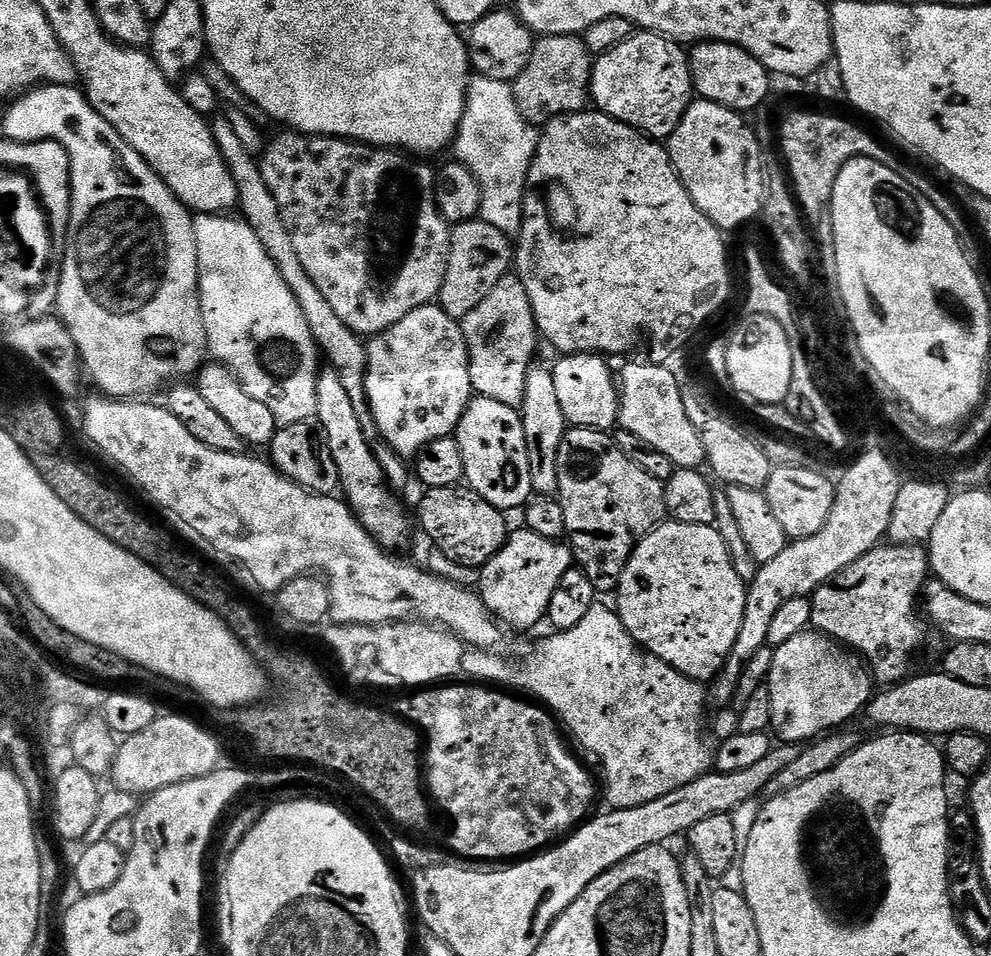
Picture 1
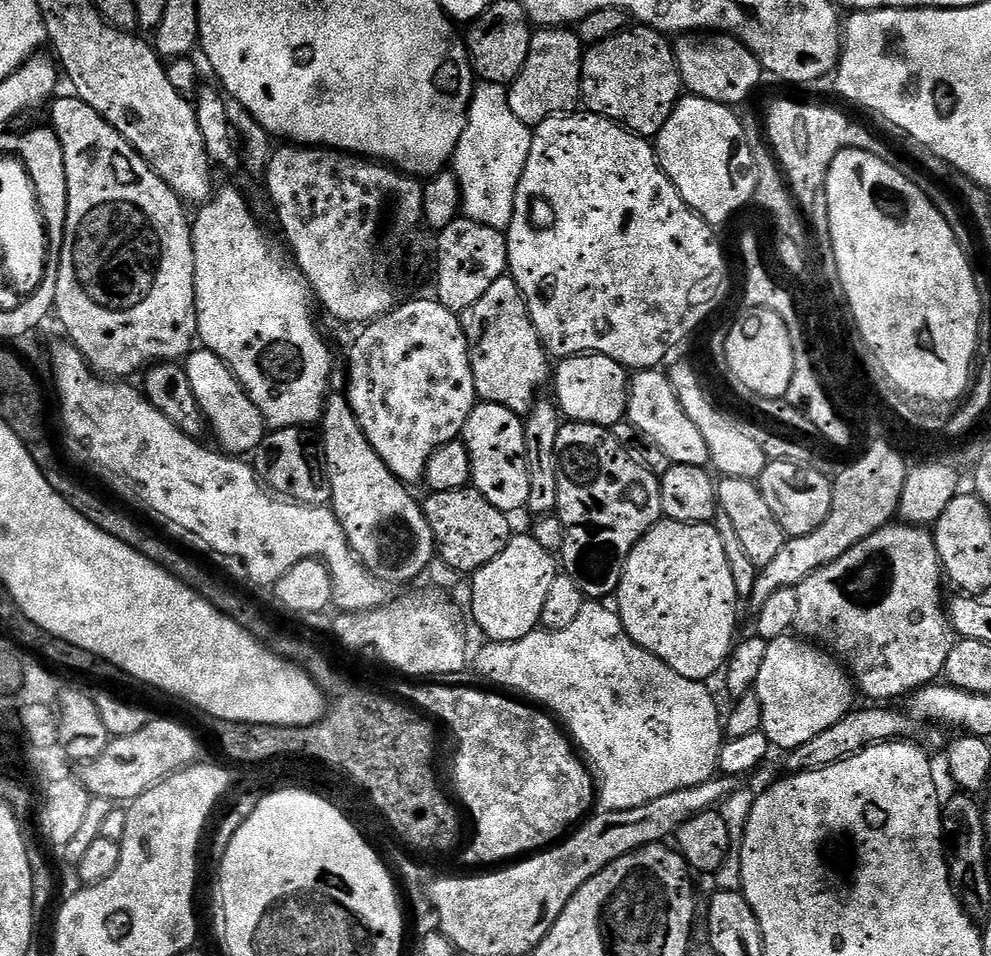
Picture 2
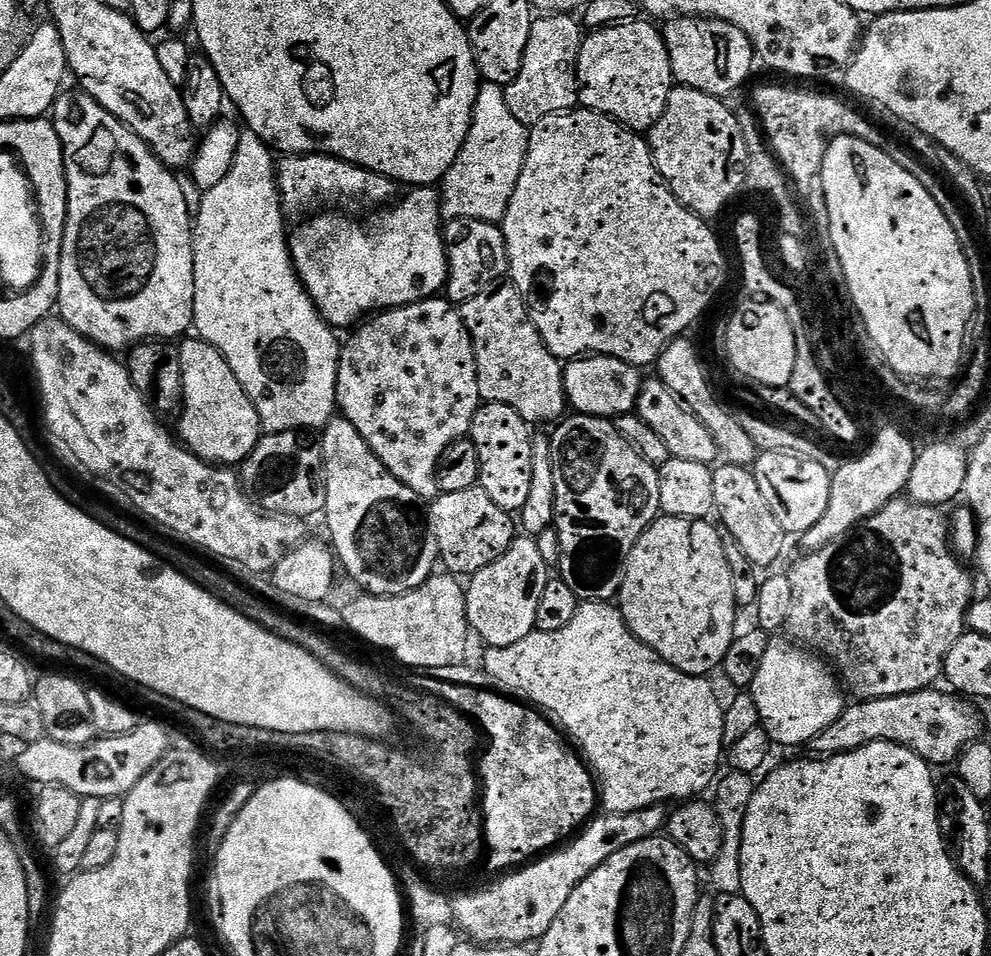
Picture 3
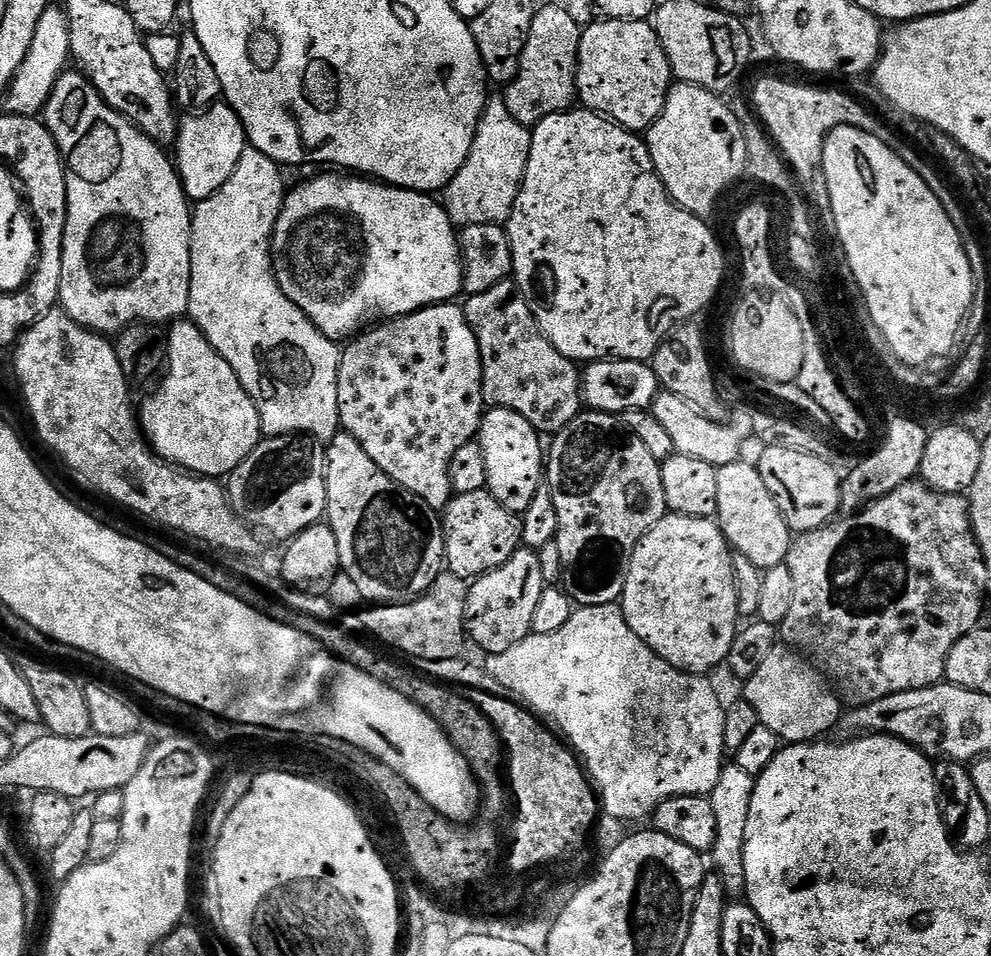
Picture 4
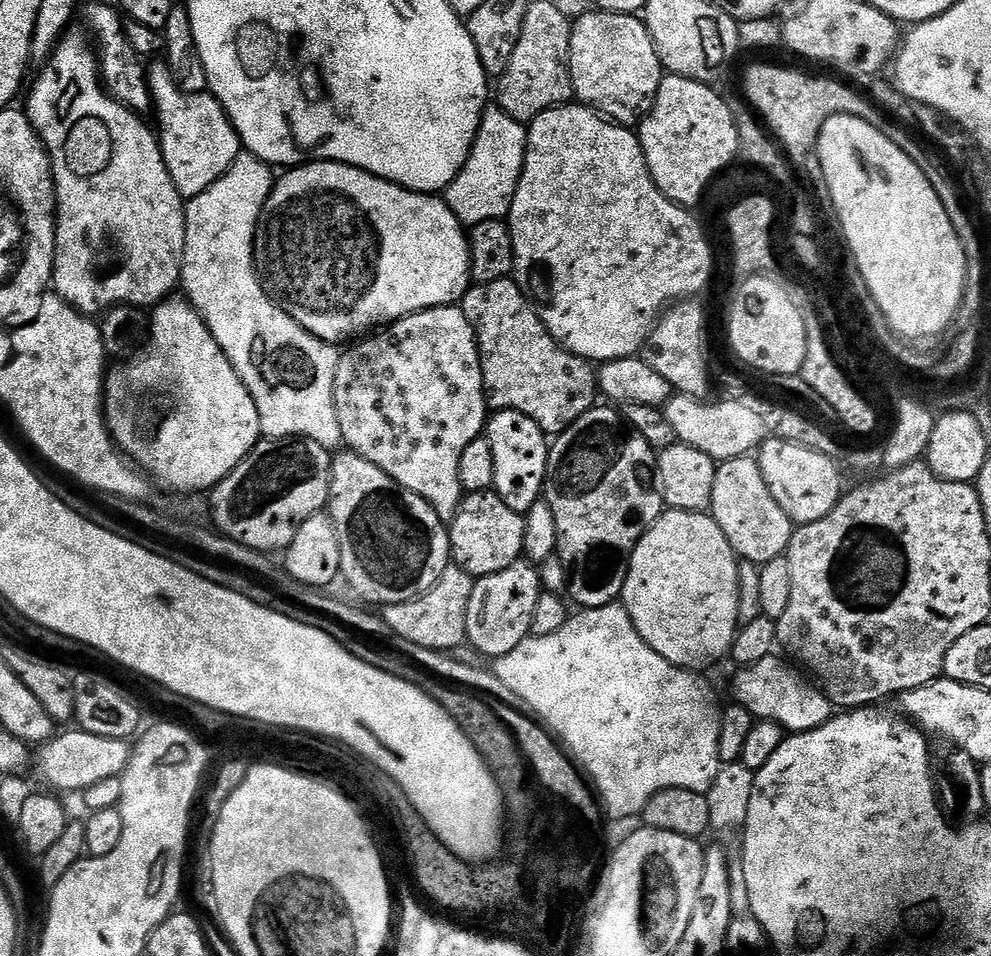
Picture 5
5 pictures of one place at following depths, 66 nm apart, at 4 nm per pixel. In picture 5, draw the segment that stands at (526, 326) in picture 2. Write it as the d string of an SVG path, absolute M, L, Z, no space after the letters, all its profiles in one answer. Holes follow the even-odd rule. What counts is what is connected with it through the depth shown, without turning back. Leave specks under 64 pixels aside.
M509 278L490 282L473 283L465 292L462 307L470 326L476 332L476 341L480 347L480 361L484 375L484 390L489 409L504 412L508 408L534 418L538 426L549 437L561 436L570 425L578 422L582 414L591 410L598 400L598 372L593 361L583 360L567 352L563 346L546 330L538 318L536 309L524 291Z

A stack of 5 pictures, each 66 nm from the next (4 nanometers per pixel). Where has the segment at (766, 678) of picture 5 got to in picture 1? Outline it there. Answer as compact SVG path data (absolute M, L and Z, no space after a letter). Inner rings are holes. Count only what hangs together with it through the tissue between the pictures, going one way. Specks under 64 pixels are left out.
M810 630L773 649L766 687L770 698L771 729L783 743L804 744L841 727L867 707L874 681L862 659L836 641Z

